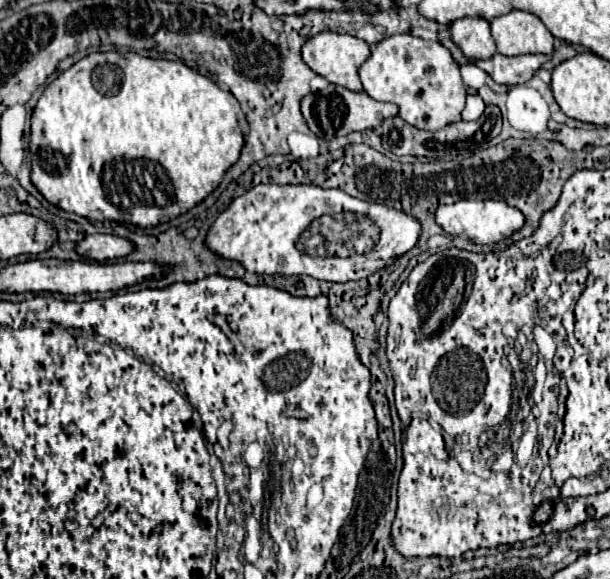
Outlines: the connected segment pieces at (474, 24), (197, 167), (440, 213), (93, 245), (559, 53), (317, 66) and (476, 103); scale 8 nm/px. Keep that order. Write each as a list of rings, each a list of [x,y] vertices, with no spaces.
[[[460,18],[448,26],[452,42],[468,60],[488,60],[496,54],[496,44],[490,34],[488,20]]]
[[[98,52],[82,58],[74,66],[70,66],[66,72],[62,72],[54,82],[48,84],[44,94],[40,96],[34,112],[32,112],[32,132],[30,132],[30,160],[32,160],[32,182],[42,192],[42,196],[58,206],[64,212],[74,212],[78,216],[84,216],[88,220],[110,220],[118,224],[134,224],[138,228],[152,228],[162,222],[168,222],[196,204],[200,204],[210,192],[218,188],[222,182],[226,170],[238,160],[240,150],[244,146],[244,134],[246,134],[246,118],[236,102],[236,98],[220,90],[216,82],[210,78],[198,74],[196,70],[184,66],[182,62],[170,62],[170,60],[152,60],[134,52]]]
[[[460,200],[444,208],[436,208],[434,212],[436,224],[450,236],[466,236],[474,244],[496,244],[508,238],[514,230],[524,224],[524,214],[506,202],[494,200]]]
[[[92,234],[92,236],[84,236],[82,240],[78,240],[74,244],[74,250],[88,260],[96,260],[96,262],[108,262],[108,260],[116,260],[116,258],[124,258],[128,256],[134,246],[130,240],[120,238],[120,236],[106,236],[106,234]]]
[[[562,42],[562,44],[558,44],[558,48],[554,50],[552,60],[548,60],[548,62],[544,64],[544,68],[546,68],[546,70],[554,70],[560,62],[564,62],[564,60],[568,60],[568,58],[572,58],[572,56],[576,56],[576,50],[574,50],[570,44]]]
[[[320,32],[318,36],[310,38],[302,46],[302,58],[304,62],[320,76],[324,76],[328,82],[344,86],[354,92],[362,92],[362,82],[358,76],[358,68],[370,58],[370,48],[364,40],[350,36],[350,34],[336,34],[336,32]]]
[[[468,94],[466,96],[466,108],[462,110],[462,120],[478,120],[484,112],[484,102],[478,94]]]

